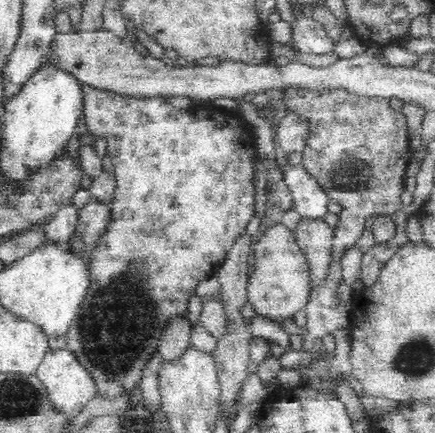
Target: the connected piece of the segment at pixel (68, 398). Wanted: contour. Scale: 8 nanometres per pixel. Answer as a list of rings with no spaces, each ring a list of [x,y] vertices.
[[[69,346],[63,347],[63,349],[49,348],[47,355],[43,357],[37,369],[36,375],[48,386],[52,403],[55,403],[58,409],[69,414],[77,415],[85,407],[85,403],[99,393],[98,381]]]

